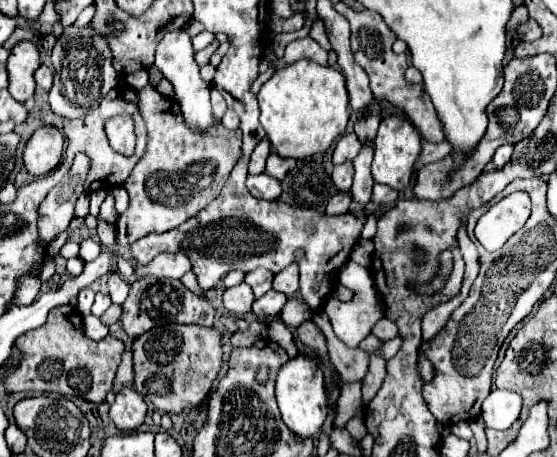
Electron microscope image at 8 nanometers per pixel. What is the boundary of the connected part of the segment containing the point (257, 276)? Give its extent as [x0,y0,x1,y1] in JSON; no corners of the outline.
[244,269,274,299]

